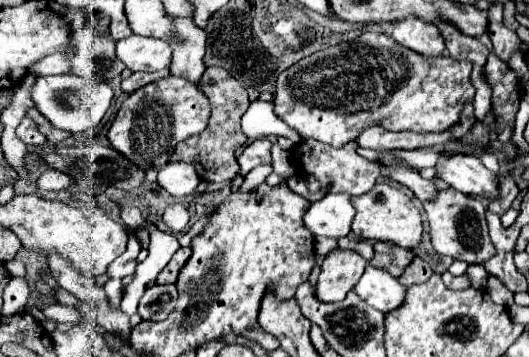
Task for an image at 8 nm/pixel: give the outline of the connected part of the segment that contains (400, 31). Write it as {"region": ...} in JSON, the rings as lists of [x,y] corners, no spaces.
{"region":[[[404,18],[402,22],[398,22],[394,26],[392,38],[398,44],[422,54],[424,58],[440,56],[446,52],[440,30],[432,22],[422,22],[420,18]]]}

